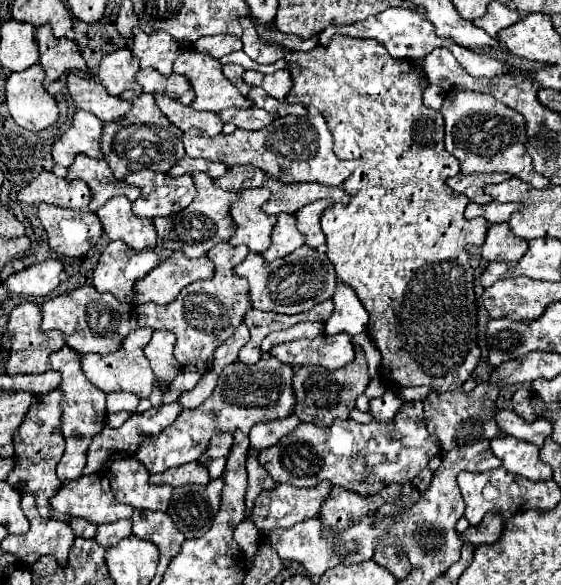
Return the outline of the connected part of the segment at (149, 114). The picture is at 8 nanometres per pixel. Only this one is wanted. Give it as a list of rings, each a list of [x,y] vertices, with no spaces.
[[[142,93],[138,97],[132,97],[130,101],[132,101],[130,113],[116,121],[104,123],[104,131],[100,137],[100,149],[104,161],[110,165],[118,181],[122,181],[124,175],[140,169],[166,173],[176,161],[180,161],[186,155],[182,147],[182,131],[174,127],[166,119],[166,115],[162,115],[162,111],[154,101],[154,95]]]

